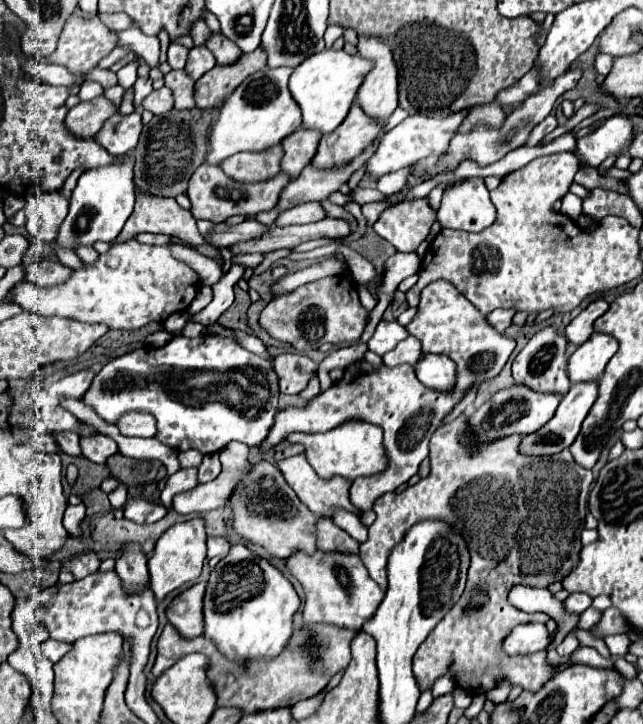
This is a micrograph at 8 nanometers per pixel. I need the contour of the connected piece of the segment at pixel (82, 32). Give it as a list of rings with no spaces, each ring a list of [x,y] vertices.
[[[69,17],[65,27],[63,27],[63,33],[59,37],[59,43],[57,43],[57,49],[55,53],[51,53],[47,59],[49,63],[57,63],[57,65],[65,65],[67,69],[71,69],[71,73],[75,75],[75,79],[81,83],[83,81],[83,73],[91,71],[105,55],[109,55],[115,47],[115,31],[107,29],[99,17],[91,17],[91,19],[85,19],[85,17]]]

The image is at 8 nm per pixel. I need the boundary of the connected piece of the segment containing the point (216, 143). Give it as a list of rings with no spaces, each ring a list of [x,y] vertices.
[[[293,67],[261,69],[247,77],[219,109],[217,121],[211,125],[207,163],[219,165],[223,159],[239,151],[263,151],[281,143],[287,135],[301,127],[301,109],[289,93],[289,77]]]

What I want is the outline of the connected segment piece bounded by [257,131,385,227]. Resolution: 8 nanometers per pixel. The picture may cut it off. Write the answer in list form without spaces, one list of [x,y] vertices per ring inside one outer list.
[[[385,131],[379,133],[379,137],[375,137],[375,141],[359,155],[355,157],[353,161],[349,161],[347,165],[341,165],[341,167],[333,167],[333,169],[317,169],[313,165],[307,165],[303,169],[303,173],[293,179],[281,193],[279,197],[279,205],[267,213],[259,213],[257,215],[257,221],[261,225],[267,225],[271,227],[275,223],[275,217],[285,211],[285,209],[291,209],[299,203],[307,203],[307,201],[323,201],[327,199],[331,193],[339,191],[339,187],[343,183],[347,183],[351,179],[351,175],[361,169],[369,157],[375,153],[375,147],[379,145],[381,137],[383,137]]]

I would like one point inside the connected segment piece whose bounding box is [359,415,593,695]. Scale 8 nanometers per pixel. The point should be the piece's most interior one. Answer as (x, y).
(532, 510)

